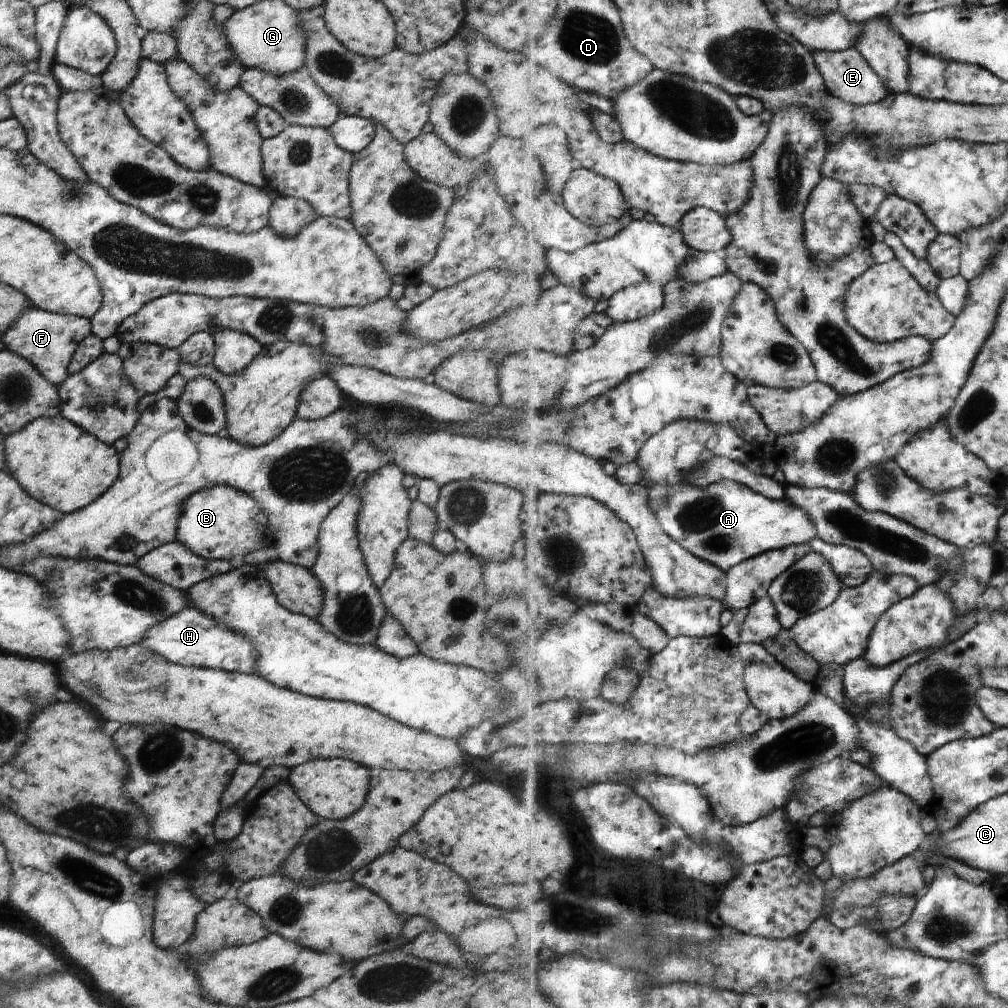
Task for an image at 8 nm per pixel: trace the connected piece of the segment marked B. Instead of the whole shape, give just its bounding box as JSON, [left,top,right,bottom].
[174,485,274,567]

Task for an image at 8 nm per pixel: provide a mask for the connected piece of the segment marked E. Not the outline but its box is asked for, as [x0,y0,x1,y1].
[815,47,891,105]

